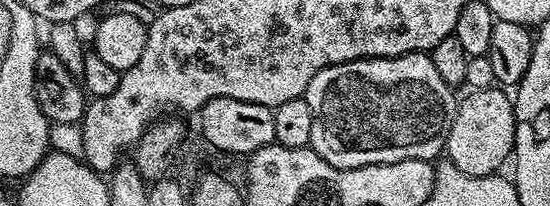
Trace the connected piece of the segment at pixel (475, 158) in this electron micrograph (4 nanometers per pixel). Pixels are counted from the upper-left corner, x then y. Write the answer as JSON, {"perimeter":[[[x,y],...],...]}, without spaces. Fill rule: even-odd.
{"perimeter":[[[502,87],[475,89],[465,95],[466,98],[463,96],[459,100],[452,127],[448,131],[445,156],[457,169],[464,171],[464,175],[495,176],[501,170],[498,168],[511,160],[514,152],[514,102],[511,94]]]}

